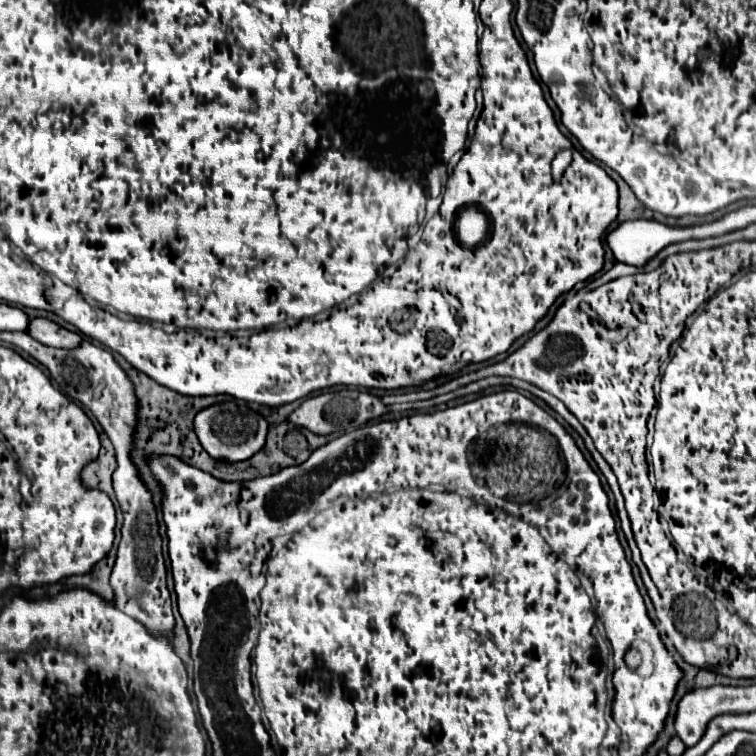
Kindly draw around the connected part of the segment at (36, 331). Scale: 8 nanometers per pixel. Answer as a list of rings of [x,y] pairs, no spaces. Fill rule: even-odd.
[[[44,317],[30,319],[28,323],[28,335],[38,339],[40,343],[46,343],[48,347],[76,347],[82,339],[78,333],[68,331]]]

